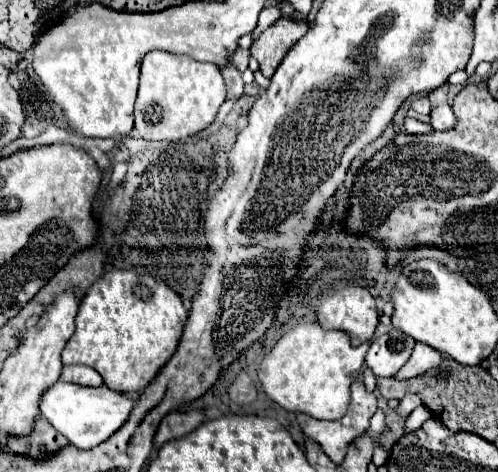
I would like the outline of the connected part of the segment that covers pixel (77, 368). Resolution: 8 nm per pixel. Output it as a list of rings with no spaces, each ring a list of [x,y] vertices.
[[[64,365],[60,379],[68,381],[68,383],[76,383],[76,385],[88,385],[88,387],[102,385],[100,373],[88,365]]]

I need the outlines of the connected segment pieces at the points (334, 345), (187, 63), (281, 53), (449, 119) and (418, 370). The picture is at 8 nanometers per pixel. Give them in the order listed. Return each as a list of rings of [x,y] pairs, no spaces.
[[[300,323],[284,333],[258,367],[264,393],[286,411],[308,413],[310,417],[336,421],[348,411],[350,385],[358,377],[370,343],[352,347],[344,331],[326,331],[318,323]]]
[[[150,51],[142,59],[140,89],[134,109],[134,131],[146,141],[178,141],[204,131],[224,103],[226,87],[214,63],[200,63],[186,55]]]
[[[282,17],[268,29],[260,33],[260,37],[252,43],[252,57],[260,63],[260,71],[264,77],[272,77],[276,67],[282,63],[292,45],[308,31],[306,23],[298,23],[294,19]]]
[[[440,105],[440,107],[432,109],[428,117],[430,117],[428,123],[434,131],[446,131],[446,129],[452,129],[452,125],[454,125],[454,113],[452,113],[450,105]]]
[[[416,343],[412,357],[410,357],[410,359],[404,363],[404,367],[394,375],[394,379],[406,381],[406,379],[418,377],[418,375],[426,373],[428,369],[438,367],[438,365],[440,365],[440,361],[442,361],[442,355],[440,355],[436,349],[432,349],[430,345]]]

